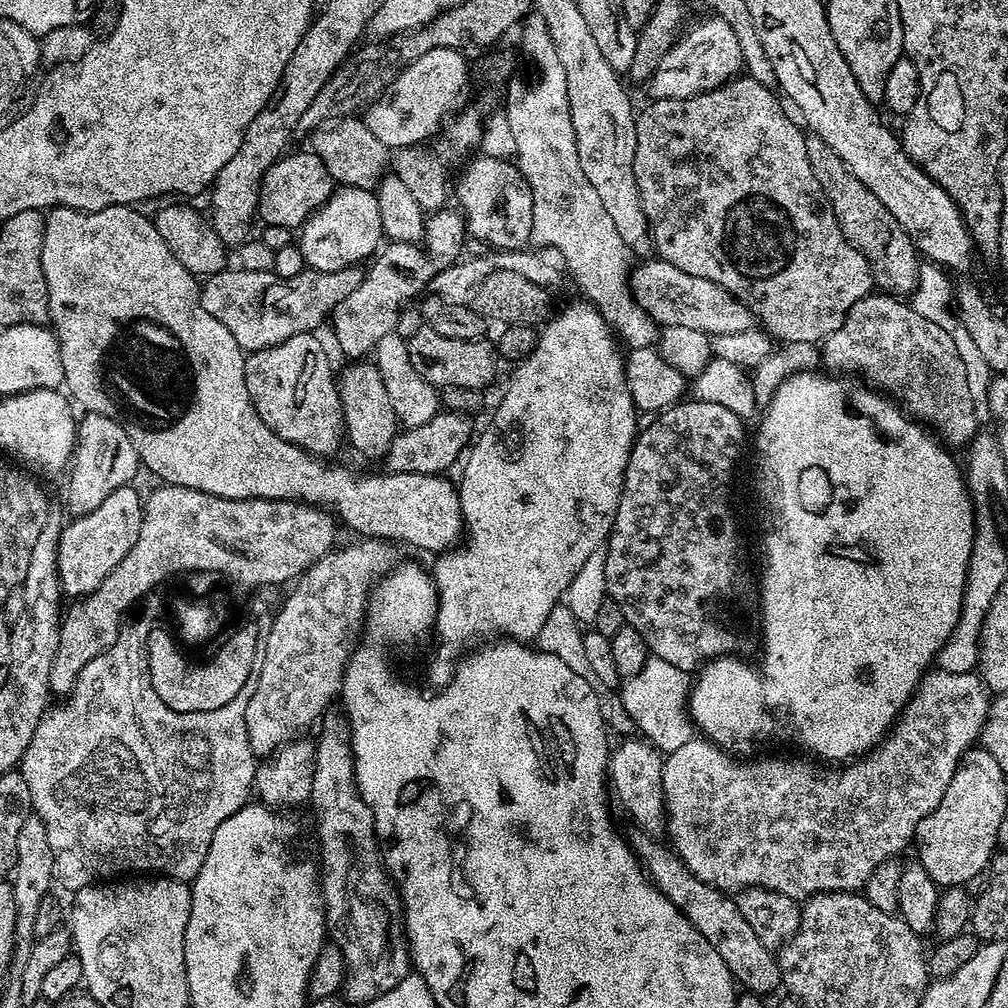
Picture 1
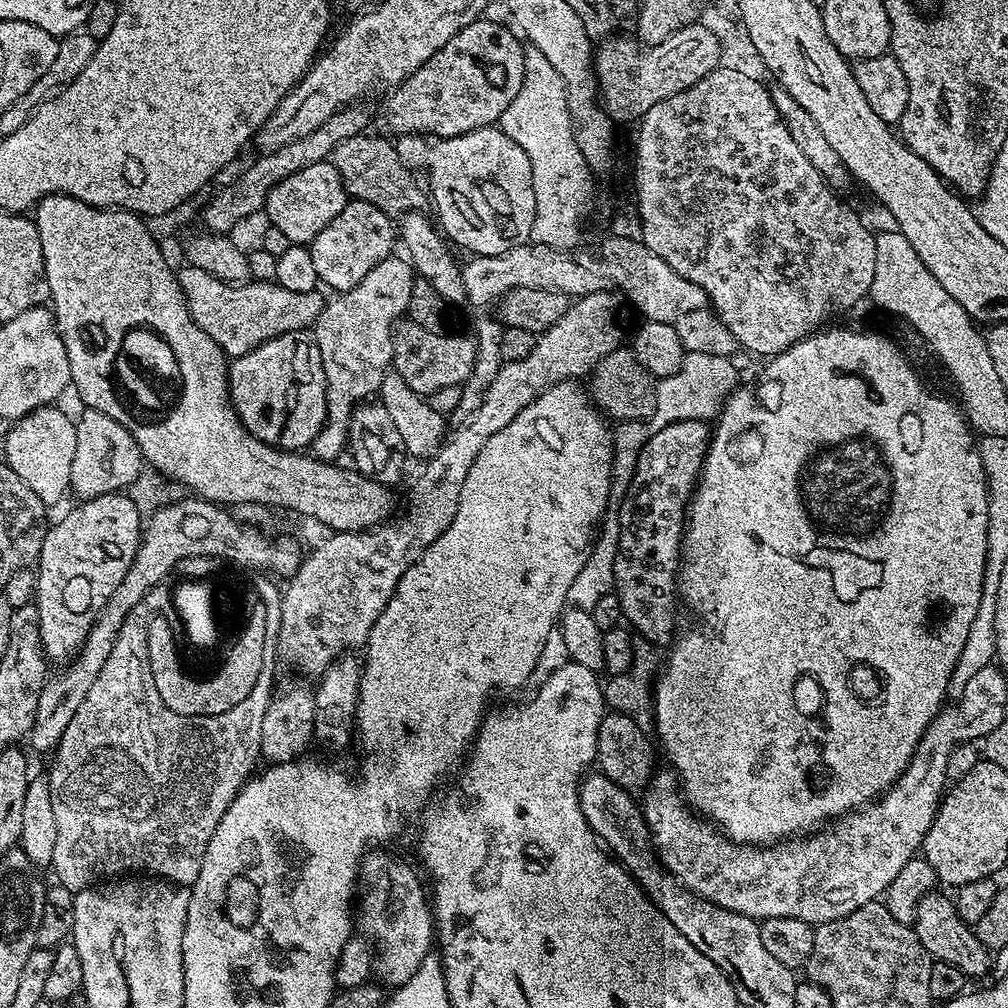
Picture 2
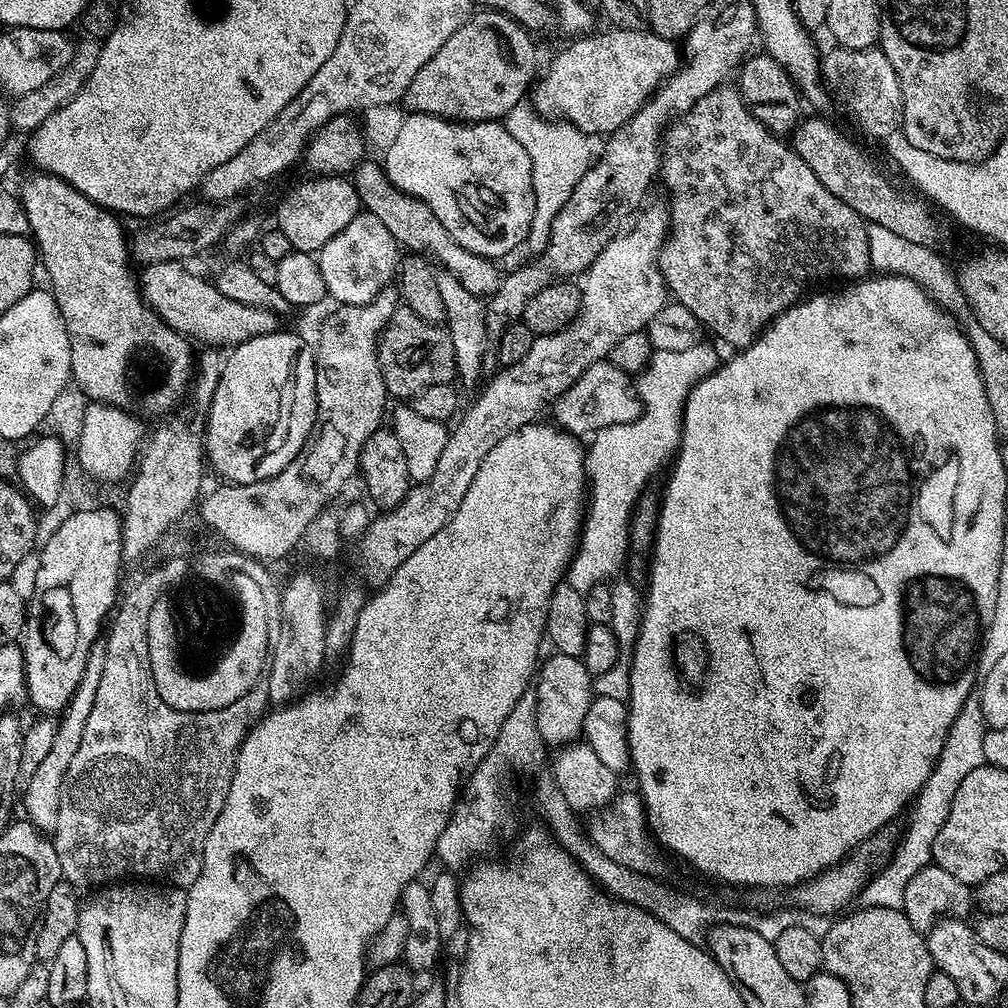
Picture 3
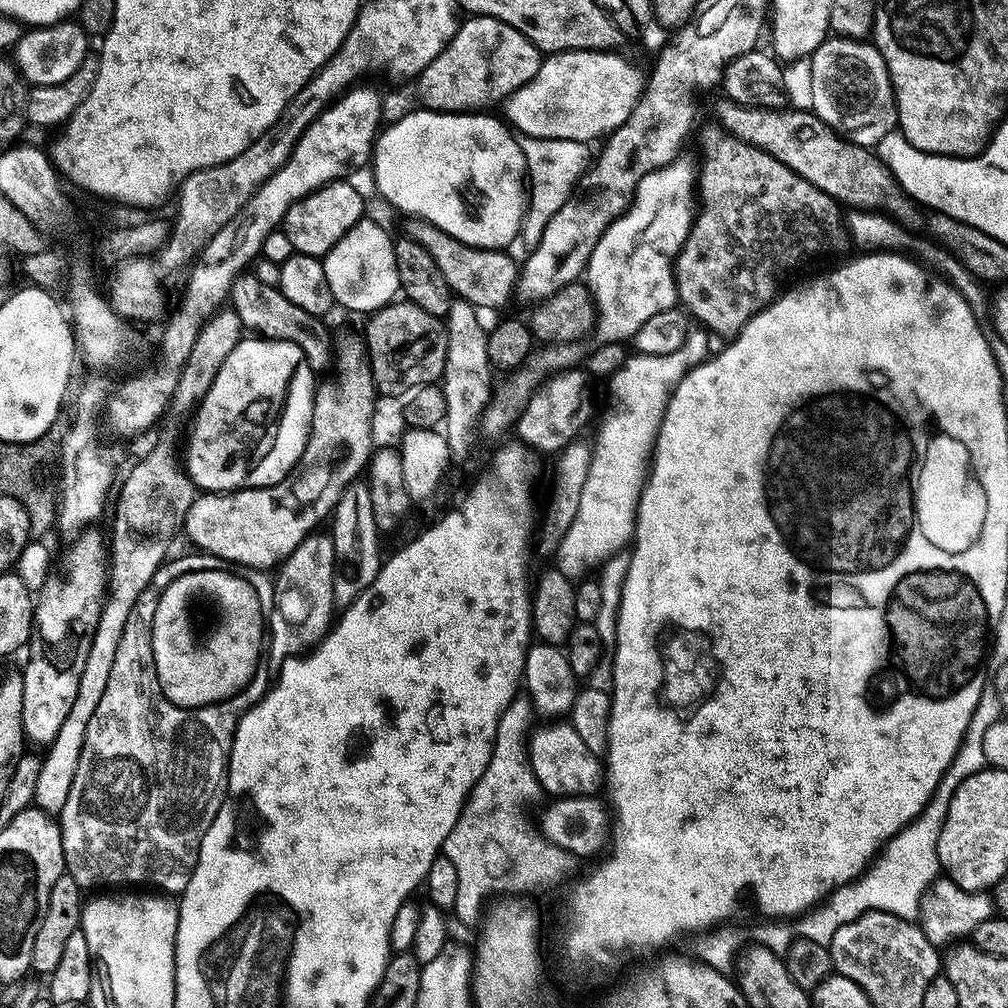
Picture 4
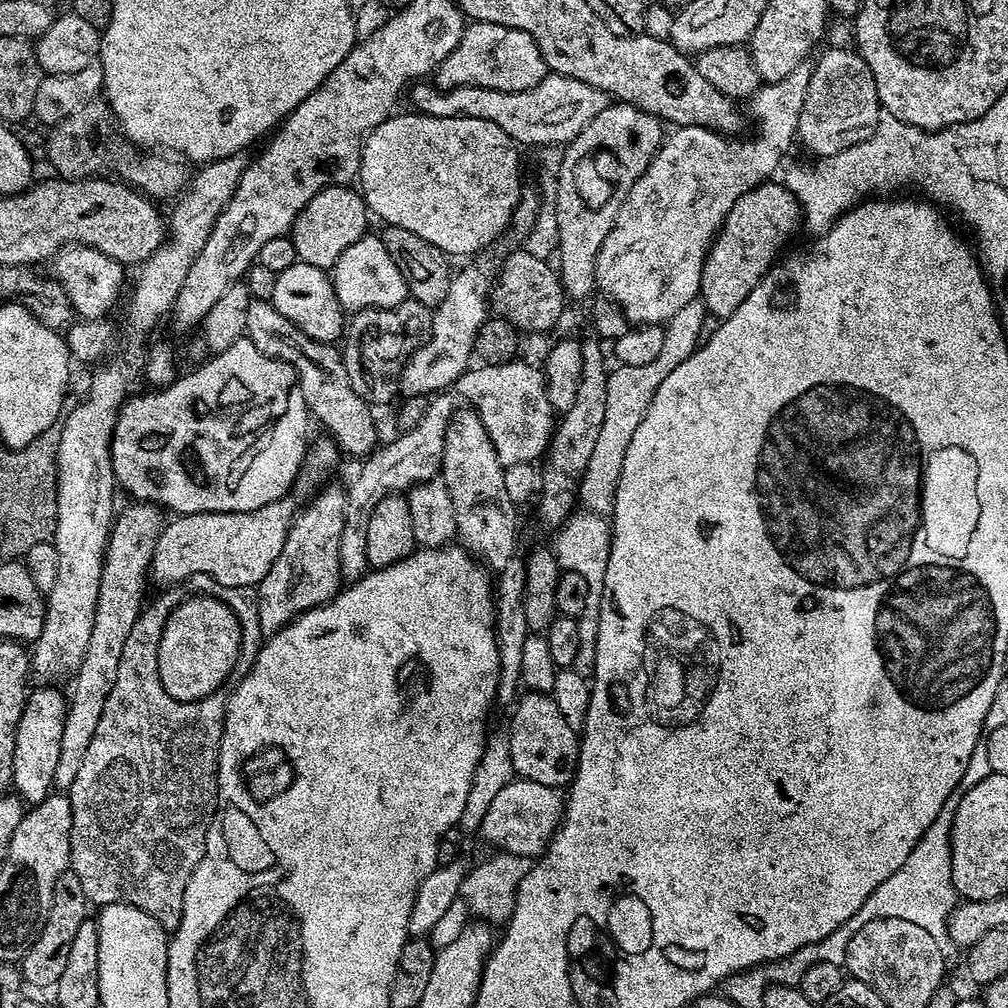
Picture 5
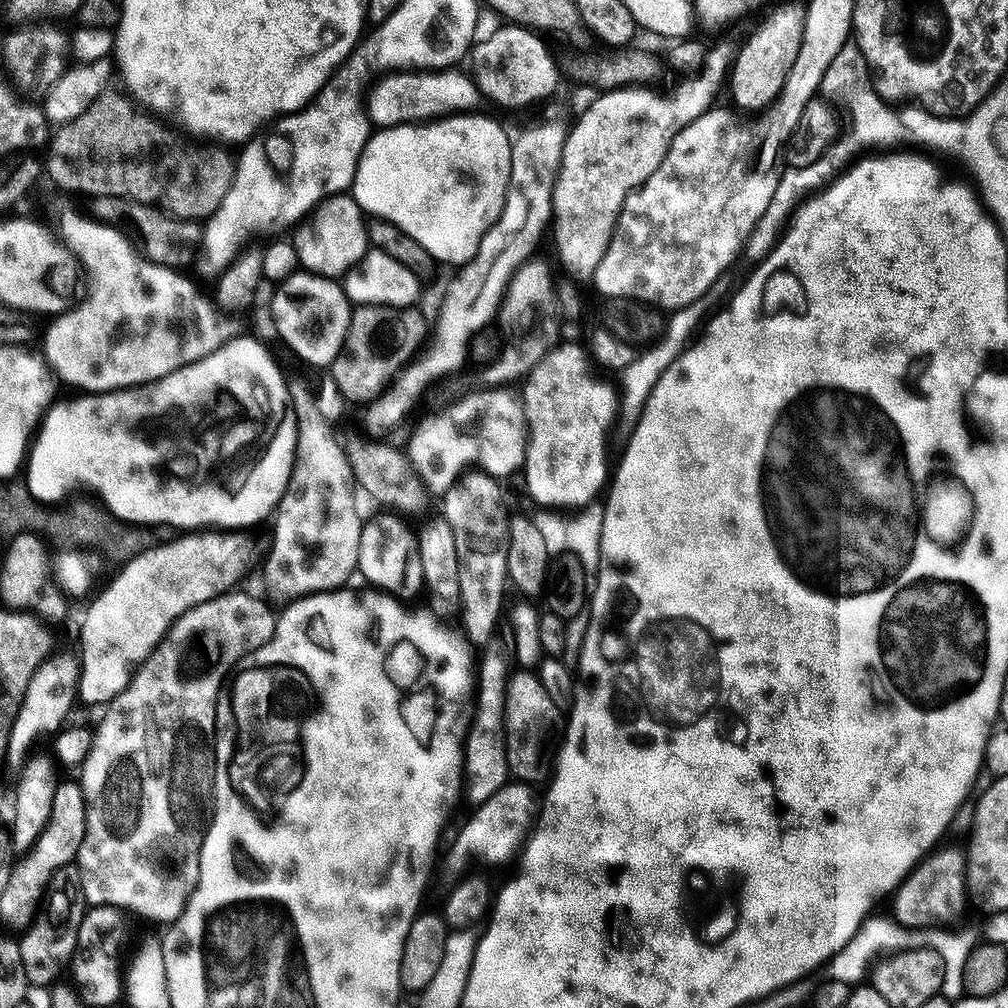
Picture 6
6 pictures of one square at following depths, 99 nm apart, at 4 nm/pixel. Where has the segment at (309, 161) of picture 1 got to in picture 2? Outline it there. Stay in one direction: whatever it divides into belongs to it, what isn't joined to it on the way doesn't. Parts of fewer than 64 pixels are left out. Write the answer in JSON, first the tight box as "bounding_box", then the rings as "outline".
{"bounding_box":[263,160,349,246],"outline":[[[323,160],[314,162],[314,166],[306,166],[298,170],[298,174],[290,174],[290,178],[282,178],[282,182],[278,182],[274,190],[270,190],[264,203],[263,215],[268,216],[267,223],[273,228],[282,230],[282,234],[286,234],[286,238],[290,238],[292,244],[308,246],[314,238],[318,238],[318,234],[322,234],[322,230],[326,230],[326,226],[330,226],[330,222],[334,222],[334,218],[338,218],[338,214],[342,214],[349,199],[348,191],[344,188],[338,170],[331,162]]]}

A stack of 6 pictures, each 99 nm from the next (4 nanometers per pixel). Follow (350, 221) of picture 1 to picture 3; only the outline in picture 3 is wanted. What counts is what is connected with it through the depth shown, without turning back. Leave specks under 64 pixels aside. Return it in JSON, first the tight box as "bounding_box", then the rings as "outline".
{"bounding_box":[318,210,398,304],"outline":[[[361,210],[339,234],[334,234],[318,253],[322,278],[331,299],[341,304],[369,304],[380,291],[393,283],[398,272],[398,245],[396,239],[374,218],[374,214]]]}

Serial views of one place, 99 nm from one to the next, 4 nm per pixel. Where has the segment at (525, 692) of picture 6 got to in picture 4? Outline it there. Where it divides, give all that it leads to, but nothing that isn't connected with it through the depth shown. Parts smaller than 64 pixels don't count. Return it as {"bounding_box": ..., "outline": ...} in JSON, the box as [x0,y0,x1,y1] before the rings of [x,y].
{"bounding_box":[527,722,602,798],"outline":[[[544,722],[540,729],[533,731],[527,737],[528,765],[532,768],[537,778],[539,787],[549,792],[549,797],[559,798],[561,796],[587,796],[595,793],[596,787],[602,784],[602,760],[597,753],[591,752],[578,738],[578,730],[570,722]]]}

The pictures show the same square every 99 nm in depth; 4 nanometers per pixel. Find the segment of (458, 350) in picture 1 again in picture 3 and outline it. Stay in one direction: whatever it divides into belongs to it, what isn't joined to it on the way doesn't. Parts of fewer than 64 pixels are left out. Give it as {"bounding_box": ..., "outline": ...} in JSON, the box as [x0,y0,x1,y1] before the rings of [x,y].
{"bounding_box":[378,307,457,398],"outline":[[[397,307],[380,335],[378,366],[386,382],[389,397],[411,398],[426,386],[451,384],[457,379],[454,346],[448,337],[447,327],[431,324],[409,308]]]}

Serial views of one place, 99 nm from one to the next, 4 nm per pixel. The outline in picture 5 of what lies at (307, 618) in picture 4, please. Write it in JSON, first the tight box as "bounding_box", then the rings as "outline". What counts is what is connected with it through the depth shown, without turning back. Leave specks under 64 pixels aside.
{"bounding_box":[256,487,346,633],"outline":[[[332,487],[317,492],[297,511],[282,554],[278,554],[274,566],[270,566],[266,578],[262,578],[258,586],[260,600],[256,604],[256,616],[260,620],[261,633],[278,632],[303,612],[329,603],[341,587],[338,546],[342,542],[346,498],[343,487]]]}

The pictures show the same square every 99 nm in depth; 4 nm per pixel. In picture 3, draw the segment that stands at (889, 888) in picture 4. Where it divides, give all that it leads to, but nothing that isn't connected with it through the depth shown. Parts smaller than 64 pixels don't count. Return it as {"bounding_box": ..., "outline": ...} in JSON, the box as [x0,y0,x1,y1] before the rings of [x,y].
{"bounding_box":[873,698,986,884],"outline":[[[970,698],[962,706],[958,718],[950,726],[946,734],[946,742],[942,746],[942,754],[938,754],[936,764],[932,767],[930,778],[916,795],[914,807],[911,809],[912,821],[908,824],[908,837],[900,848],[900,853],[889,862],[883,871],[873,875],[876,884],[884,884],[884,880],[892,880],[892,876],[900,876],[900,884],[906,884],[920,868],[927,868],[932,860],[931,846],[934,838],[938,838],[938,830],[942,830],[942,822],[946,822],[946,814],[950,814],[950,802],[954,802],[954,794],[958,786],[962,786],[962,778],[985,764],[984,733],[986,725],[980,709],[979,699]]]}

